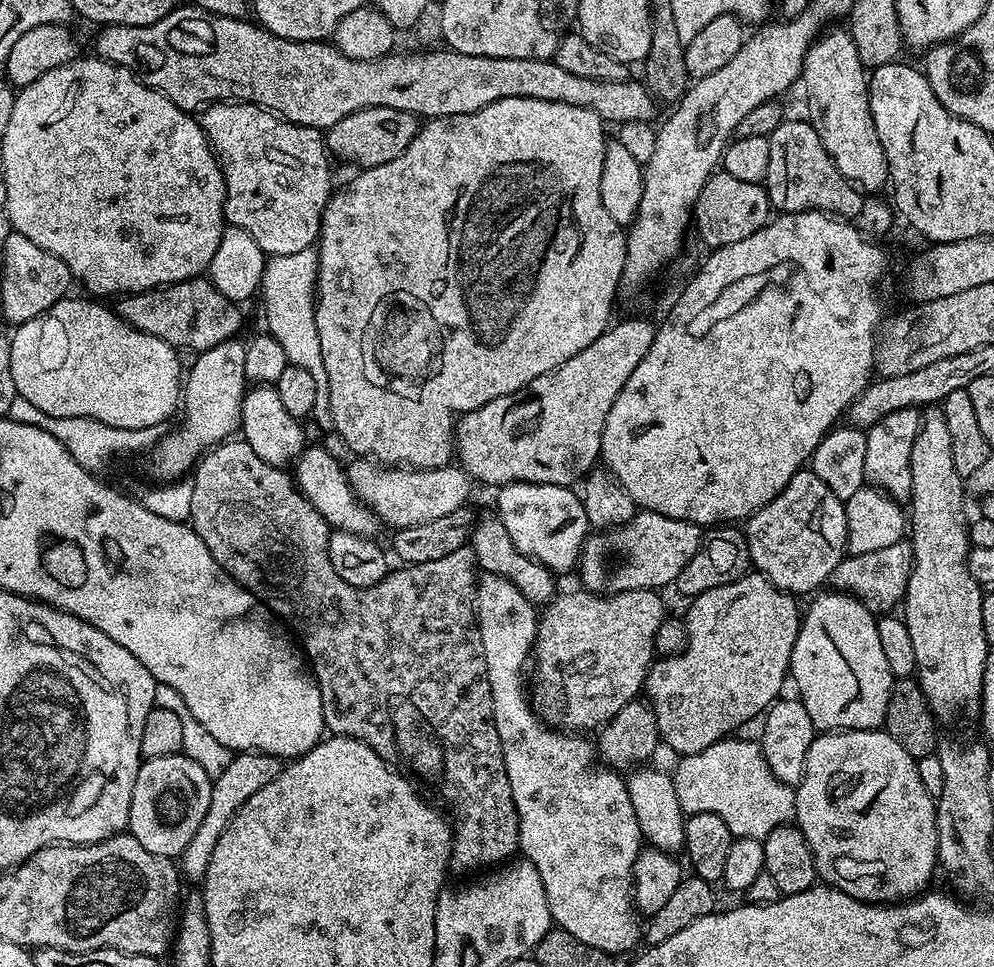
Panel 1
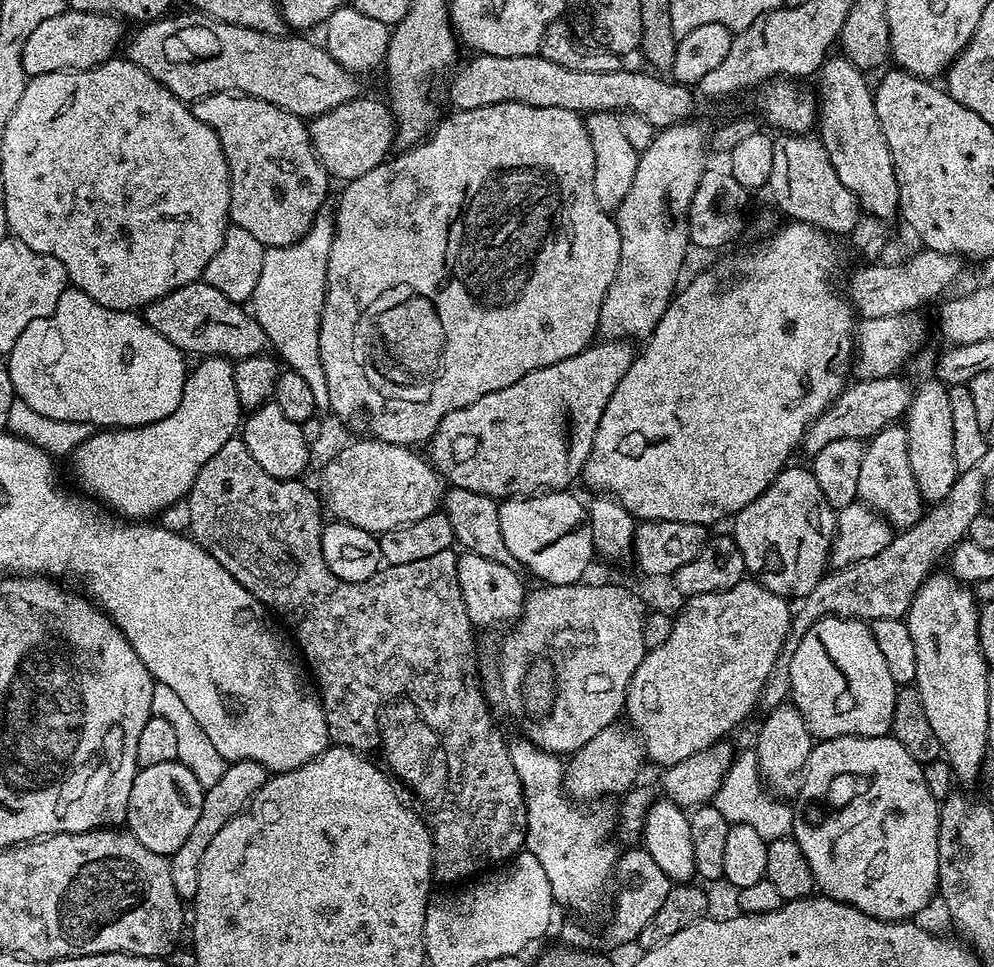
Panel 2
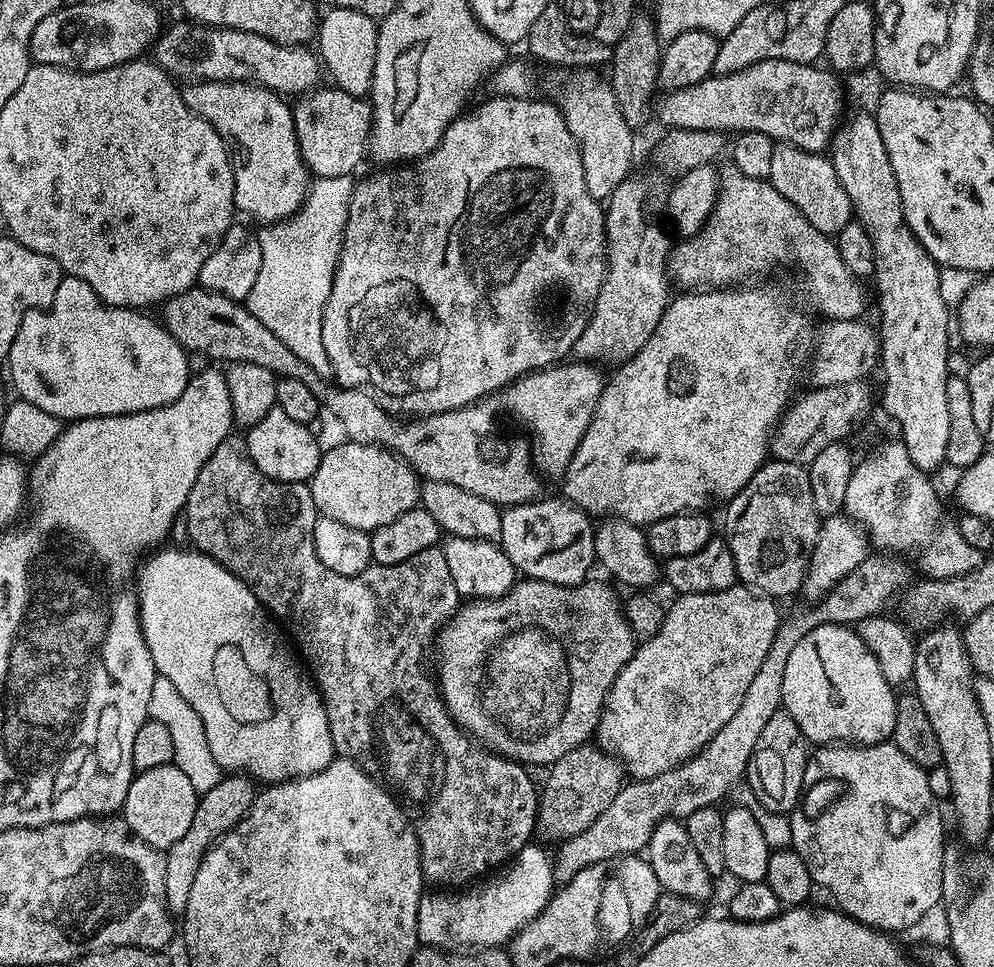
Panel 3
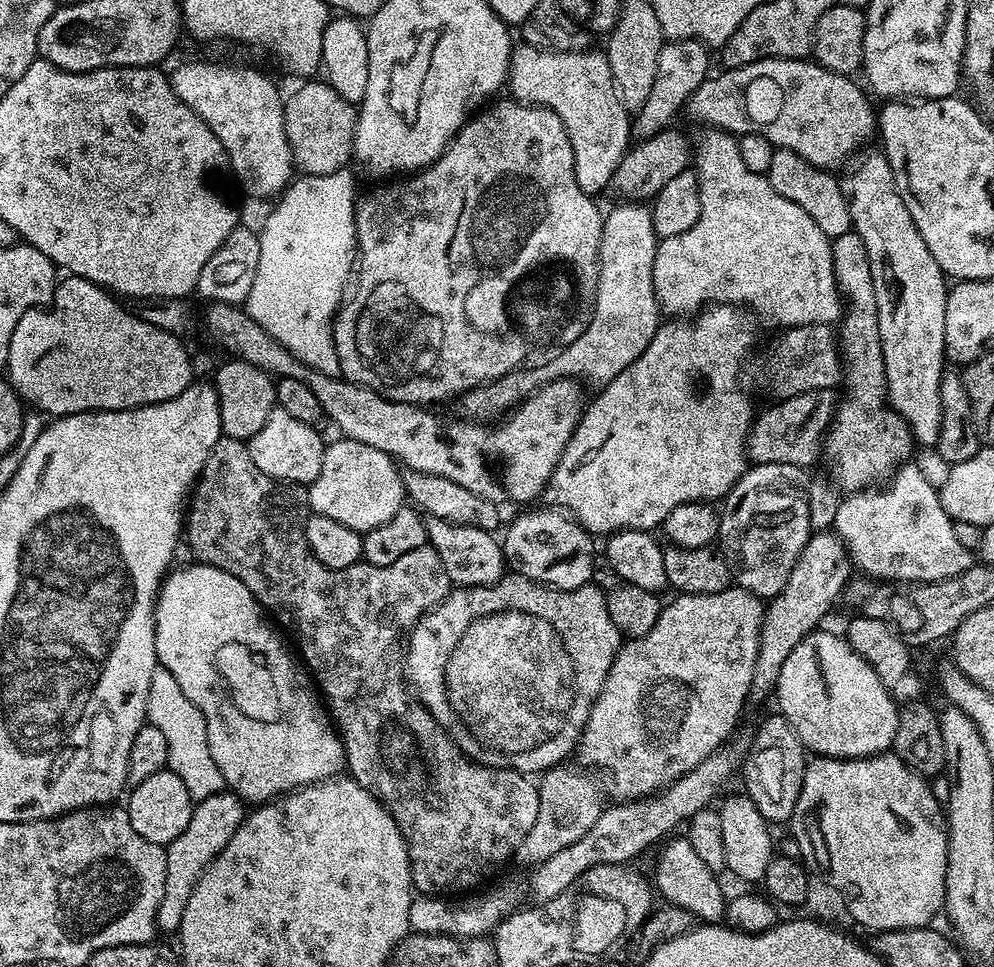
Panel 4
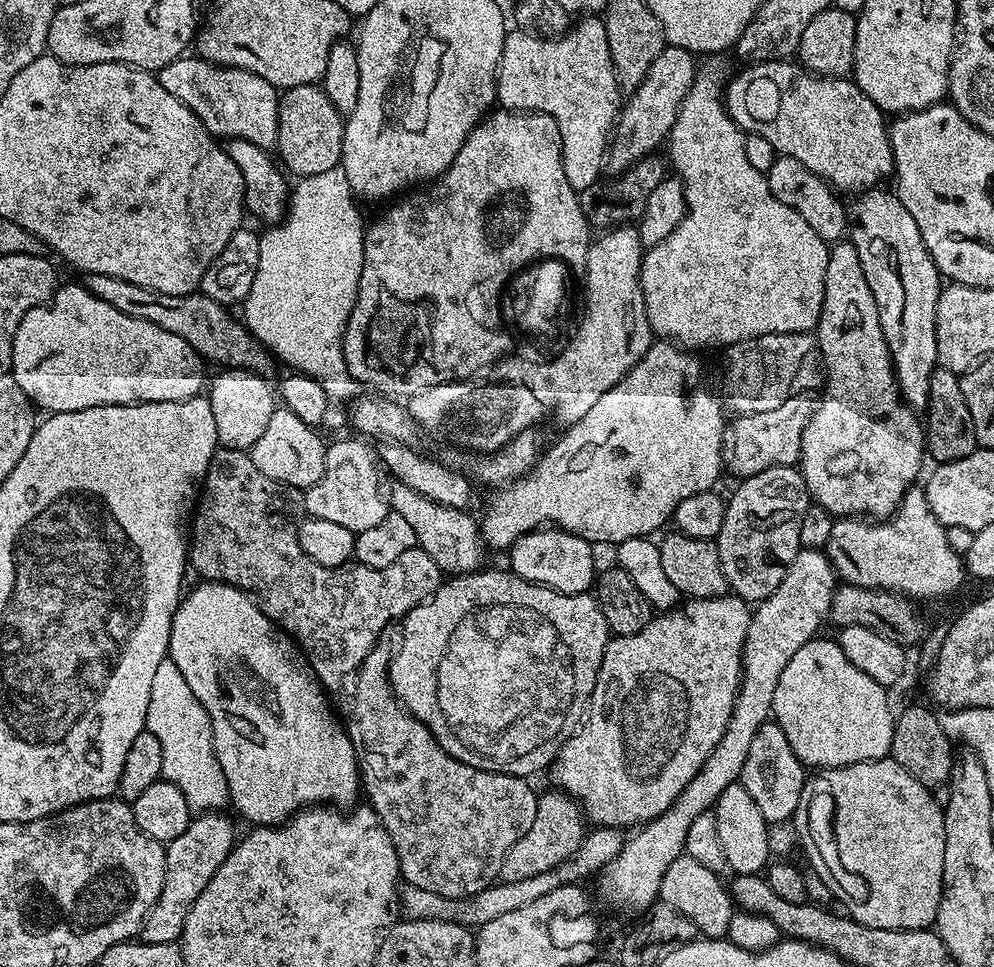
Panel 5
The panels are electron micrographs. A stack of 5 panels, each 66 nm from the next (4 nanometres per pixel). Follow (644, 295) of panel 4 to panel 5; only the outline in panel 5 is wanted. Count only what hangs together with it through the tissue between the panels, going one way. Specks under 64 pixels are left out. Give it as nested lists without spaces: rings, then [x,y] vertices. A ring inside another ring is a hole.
[[[616,226],[605,232],[608,233],[605,236],[597,235],[593,244],[588,247],[588,257],[582,269],[584,317],[581,320],[579,317],[563,351],[547,362],[525,358],[520,354],[509,354],[467,380],[455,380],[422,390],[411,397],[410,411],[412,421],[423,435],[425,432],[436,440],[445,440],[448,444],[469,448],[472,454],[483,454],[497,452],[518,434],[535,429],[535,424],[543,416],[552,415],[560,426],[576,424],[578,418],[590,414],[590,410],[597,404],[598,398],[606,394],[606,390],[613,388],[647,354],[654,343],[654,333],[648,321],[646,302],[640,285],[640,267],[646,249],[641,244],[640,233],[635,227]]]

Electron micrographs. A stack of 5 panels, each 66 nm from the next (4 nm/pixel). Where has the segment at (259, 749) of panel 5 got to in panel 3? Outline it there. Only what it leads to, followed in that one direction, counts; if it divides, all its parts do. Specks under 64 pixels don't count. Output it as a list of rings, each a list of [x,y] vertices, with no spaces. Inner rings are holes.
[[[168,546],[163,550],[153,551],[138,568],[138,603],[140,606],[140,629],[144,635],[146,646],[154,658],[156,671],[159,675],[170,678],[170,682],[174,682],[174,686],[178,686],[178,694],[182,694],[182,698],[186,698],[186,702],[190,702],[190,706],[194,706],[198,718],[202,718],[202,726],[206,726],[206,742],[210,742],[210,754],[214,754],[214,762],[218,762],[221,770],[250,776],[253,781],[270,785],[279,784],[281,780],[294,780],[297,776],[309,776],[312,772],[322,770],[334,759],[330,722],[324,709],[324,698],[320,689],[316,687],[311,675],[306,671],[305,665],[298,659],[297,653],[294,651],[293,645],[286,639],[285,633],[283,631],[276,632],[277,625],[275,623],[268,624],[270,616],[264,605],[260,603],[260,599],[238,577],[230,574],[230,570],[223,568],[211,556],[188,548]]]

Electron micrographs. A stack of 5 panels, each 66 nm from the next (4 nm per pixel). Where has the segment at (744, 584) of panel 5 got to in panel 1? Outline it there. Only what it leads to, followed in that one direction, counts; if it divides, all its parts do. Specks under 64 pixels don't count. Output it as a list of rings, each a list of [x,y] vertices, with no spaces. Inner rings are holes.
[[[801,470],[786,482],[786,486],[774,499],[758,509],[756,513],[748,517],[742,528],[743,534],[748,539],[748,558],[751,567],[759,575],[764,576],[776,588],[789,594],[801,594],[800,592],[815,593],[819,584],[827,585],[832,579],[834,566],[843,560],[848,546],[848,527],[846,526],[846,510],[844,501],[837,498],[810,470]]]

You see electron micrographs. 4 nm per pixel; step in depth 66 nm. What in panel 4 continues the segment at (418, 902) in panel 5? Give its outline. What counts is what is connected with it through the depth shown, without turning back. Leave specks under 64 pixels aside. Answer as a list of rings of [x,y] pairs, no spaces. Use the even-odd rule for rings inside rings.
[[[722,746],[716,752],[711,752],[706,759],[702,762],[698,762],[698,766],[694,766],[694,770],[690,770],[686,772],[682,778],[678,778],[674,781],[673,784],[668,785],[666,788],[661,788],[659,792],[656,793],[655,796],[646,796],[642,800],[630,800],[627,802],[618,802],[617,805],[612,808],[612,806],[605,807],[603,814],[598,818],[598,822],[594,822],[594,826],[590,826],[590,830],[586,830],[586,834],[582,834],[582,838],[578,842],[574,842],[574,846],[566,846],[566,850],[558,850],[558,854],[554,854],[550,857],[546,862],[542,862],[541,864],[535,865],[535,868],[531,871],[532,874],[532,900],[539,902],[542,900],[549,900],[550,898],[554,898],[558,894],[562,894],[562,890],[566,890],[566,886],[570,886],[570,882],[574,882],[574,878],[578,878],[582,874],[586,874],[586,870],[590,870],[594,866],[602,866],[603,864],[628,864],[632,862],[632,859],[635,856],[640,855],[650,844],[656,843],[662,836],[667,837],[669,834],[667,832],[672,832],[676,827],[683,825],[689,818],[691,818],[694,814],[698,814],[698,810],[702,810],[703,808],[709,807],[713,803],[712,799],[715,798],[716,795],[720,792],[720,787],[723,786],[724,783],[727,782],[728,779],[731,778],[732,775],[737,775],[738,769],[742,764],[742,752],[740,752],[736,748],[728,748],[729,746]]]

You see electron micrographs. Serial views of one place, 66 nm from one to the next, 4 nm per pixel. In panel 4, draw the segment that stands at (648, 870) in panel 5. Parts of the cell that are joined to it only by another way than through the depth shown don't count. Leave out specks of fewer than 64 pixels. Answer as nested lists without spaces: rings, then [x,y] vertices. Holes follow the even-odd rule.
[[[835,531],[813,532],[808,545],[802,550],[786,586],[777,596],[767,601],[764,625],[760,631],[758,662],[752,679],[751,695],[764,696],[775,693],[778,674],[782,674],[782,662],[790,658],[790,650],[798,646],[812,632],[821,627],[824,615],[841,599],[854,576],[854,565],[848,550]]]

